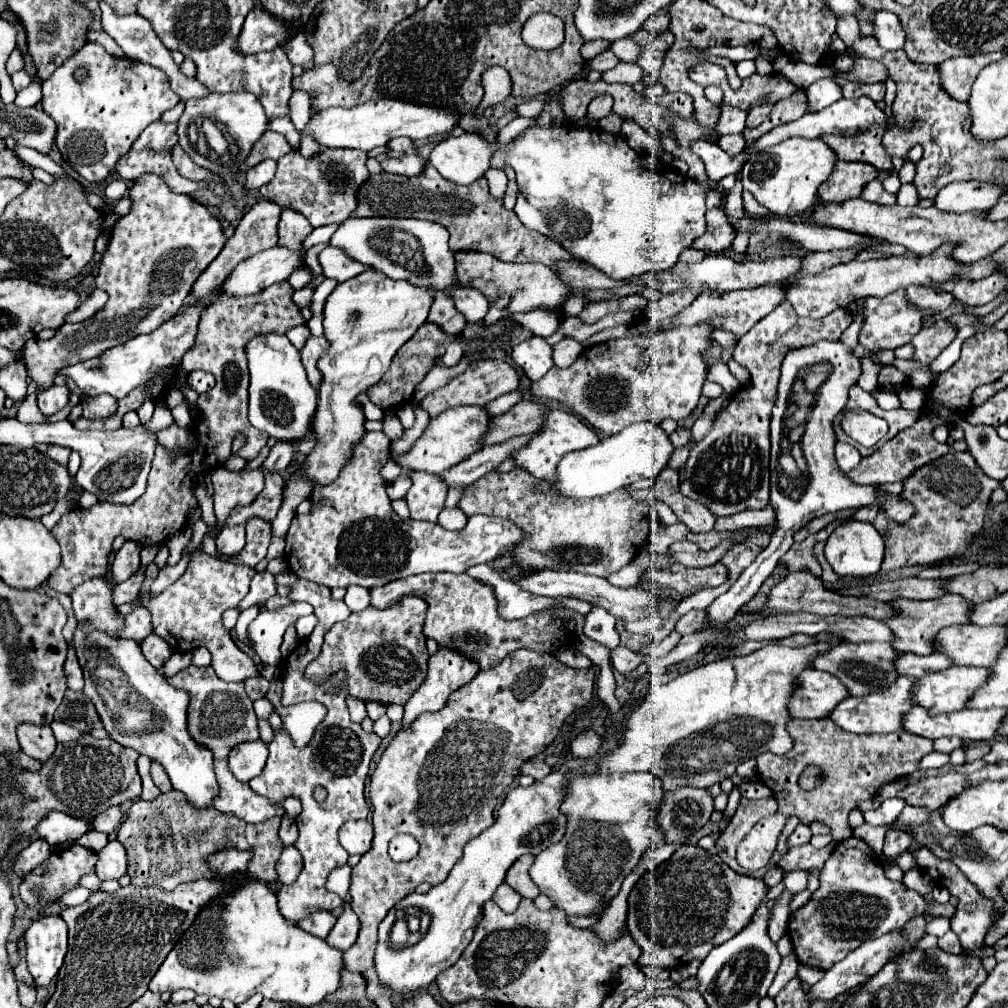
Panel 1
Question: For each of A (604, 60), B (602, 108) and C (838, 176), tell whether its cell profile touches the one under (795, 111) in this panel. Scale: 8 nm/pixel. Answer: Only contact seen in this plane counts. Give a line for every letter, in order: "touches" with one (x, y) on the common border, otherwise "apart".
A: apart
B: apart
C: apart

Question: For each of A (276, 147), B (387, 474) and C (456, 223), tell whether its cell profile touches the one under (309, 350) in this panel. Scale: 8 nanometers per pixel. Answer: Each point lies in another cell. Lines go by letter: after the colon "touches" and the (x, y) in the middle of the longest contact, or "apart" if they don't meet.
A: apart
B: apart
C: apart

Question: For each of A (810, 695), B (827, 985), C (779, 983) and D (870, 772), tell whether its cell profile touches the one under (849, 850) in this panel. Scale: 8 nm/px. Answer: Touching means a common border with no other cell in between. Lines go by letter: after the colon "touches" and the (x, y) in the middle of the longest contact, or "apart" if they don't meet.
A: apart
B: touches (859, 946)
C: touches (796, 957)
D: touches (843, 839)

